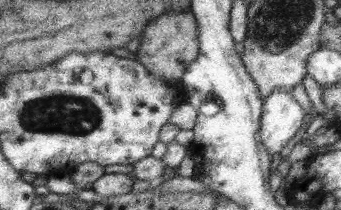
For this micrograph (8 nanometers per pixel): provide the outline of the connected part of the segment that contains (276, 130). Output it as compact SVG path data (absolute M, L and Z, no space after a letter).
M274 90L264 100L261 116L262 144L270 154L278 154L298 134L305 112L291 92Z

